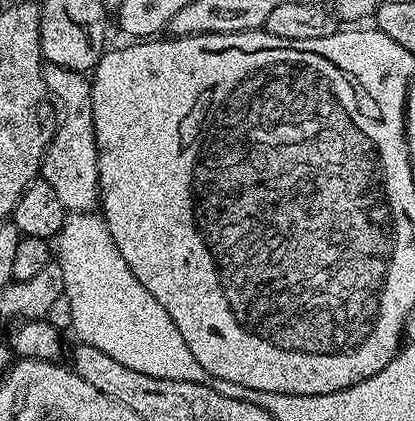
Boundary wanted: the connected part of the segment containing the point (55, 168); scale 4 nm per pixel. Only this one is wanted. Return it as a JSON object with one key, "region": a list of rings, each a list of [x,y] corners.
{"region":[[[46,65],[44,71],[50,95],[59,103],[59,117],[55,122],[53,139],[49,141],[41,161],[40,177],[44,178],[47,184],[51,184],[55,196],[59,196],[59,204],[63,204],[66,211],[89,212],[99,202],[91,82],[84,73],[76,70]]]}

